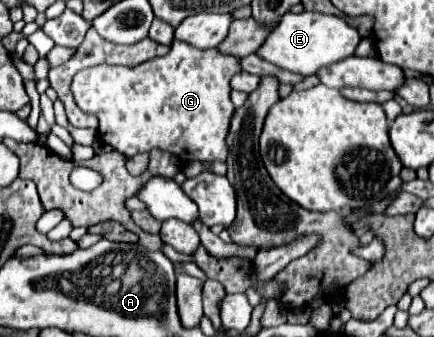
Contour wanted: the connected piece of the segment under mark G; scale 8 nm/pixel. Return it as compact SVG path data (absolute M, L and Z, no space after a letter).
M174 40L166 56L134 68L100 64L78 72L72 80L72 94L82 110L98 116L100 140L126 156L160 148L182 162L226 162L226 136L230 116L234 114L230 80L242 72L238 60L236 56L222 54L218 48L200 50Z

